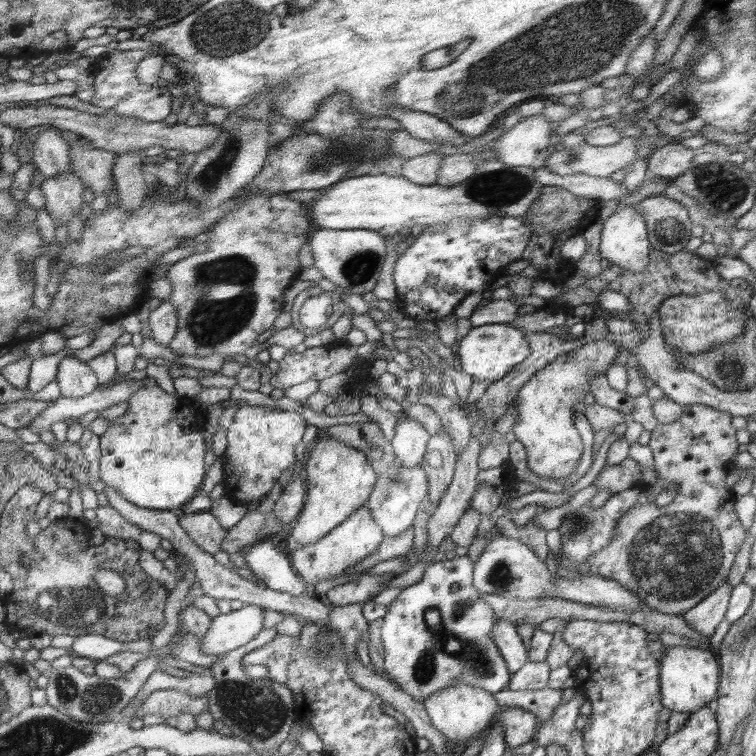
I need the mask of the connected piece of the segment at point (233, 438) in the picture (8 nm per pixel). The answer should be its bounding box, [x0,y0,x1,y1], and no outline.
[221,405,304,503]

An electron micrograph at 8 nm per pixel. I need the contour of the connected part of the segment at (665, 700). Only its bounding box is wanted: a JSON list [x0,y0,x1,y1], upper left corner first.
[660,646,720,715]

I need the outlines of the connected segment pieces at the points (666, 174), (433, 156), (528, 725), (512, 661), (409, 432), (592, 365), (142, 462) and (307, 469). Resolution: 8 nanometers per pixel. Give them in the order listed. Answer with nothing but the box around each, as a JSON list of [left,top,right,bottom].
[[648,144,698,180],[402,152,444,186],[495,708,539,748],[494,619,530,673],[391,418,430,468],[511,340,619,481],[99,377,206,511],[286,432,378,553]]

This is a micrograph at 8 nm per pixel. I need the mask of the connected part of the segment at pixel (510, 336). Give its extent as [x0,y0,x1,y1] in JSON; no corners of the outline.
[455,324,529,382]

